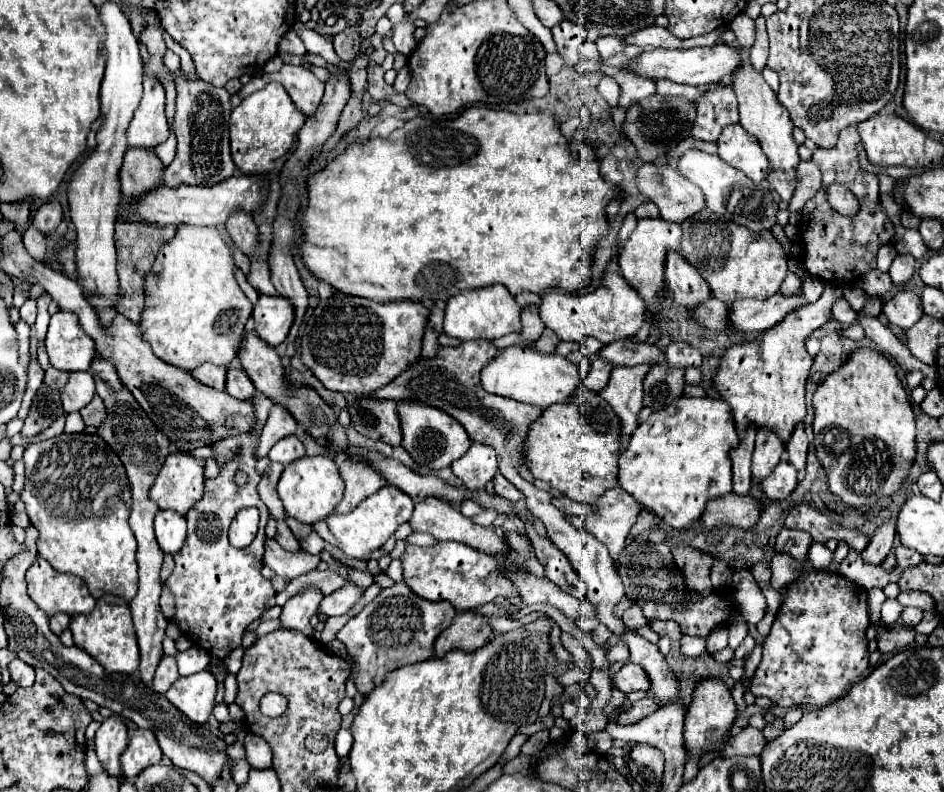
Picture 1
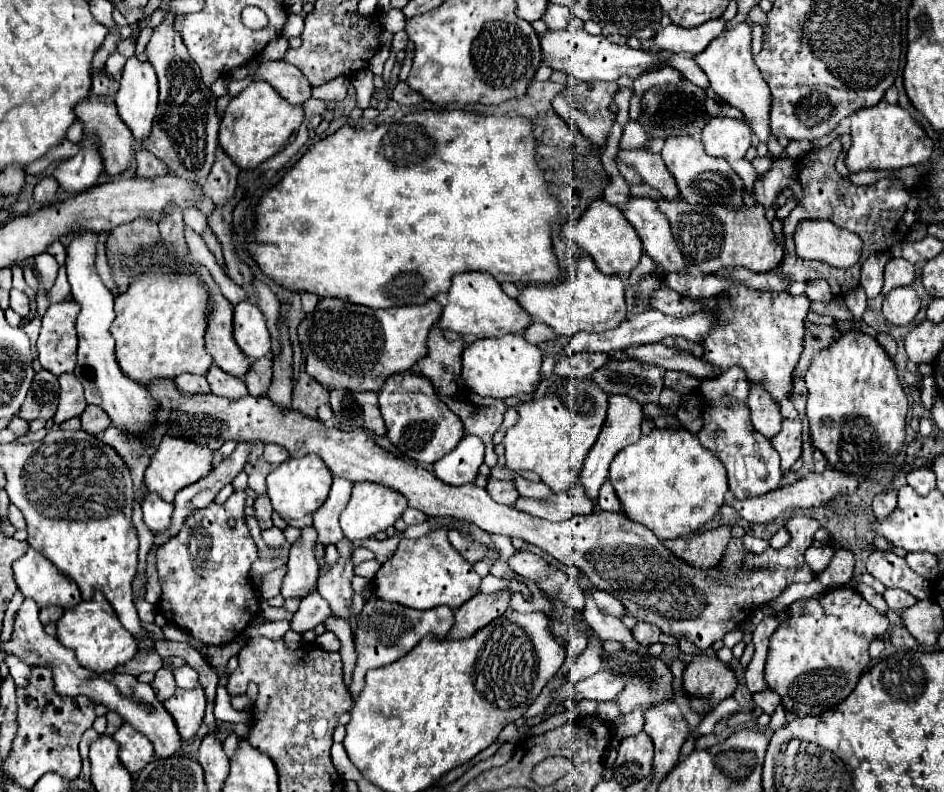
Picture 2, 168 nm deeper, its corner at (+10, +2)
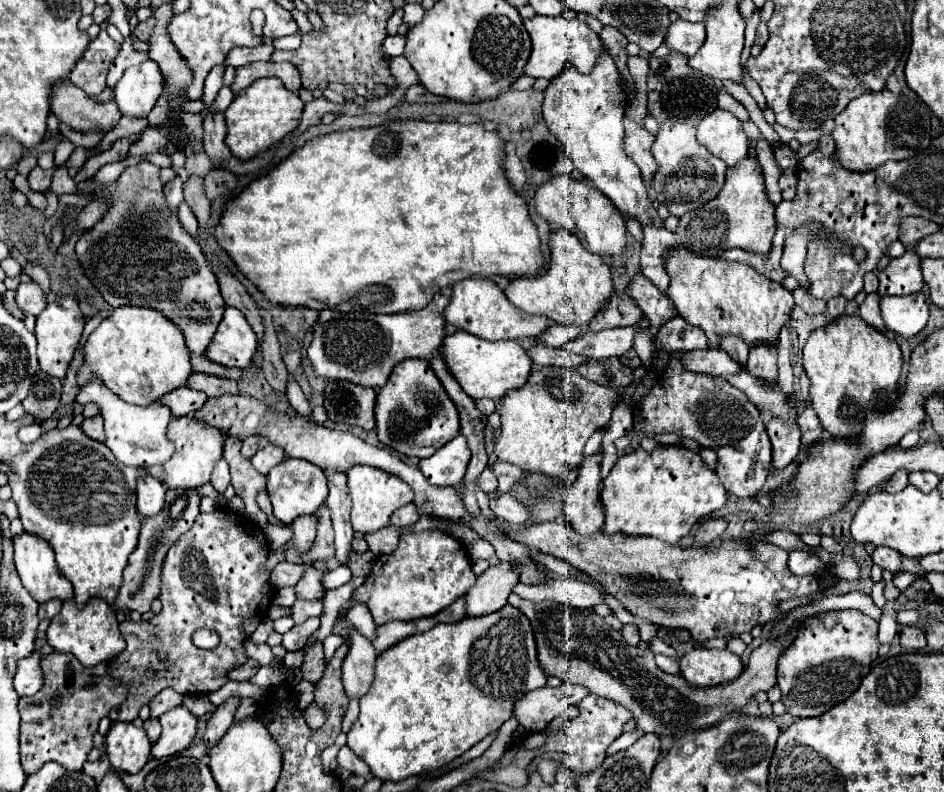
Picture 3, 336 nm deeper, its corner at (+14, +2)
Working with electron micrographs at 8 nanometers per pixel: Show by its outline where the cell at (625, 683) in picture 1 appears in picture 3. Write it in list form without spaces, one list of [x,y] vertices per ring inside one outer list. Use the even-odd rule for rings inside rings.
[[[562,683],[560,687],[542,687],[522,695],[514,705],[514,717],[528,733],[544,731],[552,719],[564,713],[566,707],[576,705],[588,695],[580,685]]]

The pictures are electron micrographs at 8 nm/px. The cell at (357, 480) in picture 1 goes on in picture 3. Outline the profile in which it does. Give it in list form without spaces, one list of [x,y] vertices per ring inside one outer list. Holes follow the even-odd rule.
[[[320,507],[318,509],[318,533],[314,545],[310,547],[310,551],[306,553],[298,553],[294,549],[290,549],[286,553],[286,561],[290,563],[302,563],[302,565],[310,565],[314,561],[322,561],[322,559],[332,559],[334,557],[334,531],[332,531],[332,521],[330,521],[330,513],[328,507]]]

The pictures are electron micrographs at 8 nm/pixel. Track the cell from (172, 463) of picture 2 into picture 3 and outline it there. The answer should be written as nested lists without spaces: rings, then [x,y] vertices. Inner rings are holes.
[[[182,417],[172,419],[168,427],[168,439],[176,445],[176,451],[170,461],[164,463],[166,471],[166,487],[172,489],[194,489],[210,481],[210,475],[216,467],[216,463],[222,459],[222,447],[224,447],[224,433],[206,421],[194,419],[194,417]]]

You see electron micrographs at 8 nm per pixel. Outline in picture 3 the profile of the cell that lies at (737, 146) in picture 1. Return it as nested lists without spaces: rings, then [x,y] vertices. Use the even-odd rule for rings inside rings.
[[[716,109],[708,113],[698,125],[698,141],[728,167],[748,157],[748,137],[730,111]]]

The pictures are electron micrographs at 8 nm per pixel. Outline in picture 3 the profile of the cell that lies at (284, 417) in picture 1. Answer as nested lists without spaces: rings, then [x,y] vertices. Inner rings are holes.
[[[168,489],[166,491],[164,509],[158,515],[148,517],[140,529],[138,547],[130,555],[130,563],[124,569],[124,581],[122,581],[120,593],[114,603],[116,611],[120,611],[120,609],[138,611],[138,613],[150,611],[152,601],[160,595],[160,571],[162,571],[166,553],[178,541],[178,537],[184,535],[192,527],[194,519],[200,513],[198,503],[200,503],[200,495],[196,493],[196,489]]]

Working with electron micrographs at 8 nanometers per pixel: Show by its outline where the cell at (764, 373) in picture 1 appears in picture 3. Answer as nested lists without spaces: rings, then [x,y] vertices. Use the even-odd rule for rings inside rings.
[[[678,243],[670,249],[664,267],[670,275],[666,295],[672,299],[678,315],[706,331],[712,347],[718,347],[718,337],[724,333],[740,335],[748,343],[776,341],[780,329],[790,321],[794,307],[790,291],[780,283],[770,281],[750,265],[704,257]]]

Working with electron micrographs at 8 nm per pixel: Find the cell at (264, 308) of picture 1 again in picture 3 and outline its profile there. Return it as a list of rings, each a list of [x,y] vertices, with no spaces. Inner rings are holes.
[[[226,307],[224,317],[204,357],[224,367],[248,369],[256,349],[258,349],[256,333],[252,331],[244,315],[234,307]]]

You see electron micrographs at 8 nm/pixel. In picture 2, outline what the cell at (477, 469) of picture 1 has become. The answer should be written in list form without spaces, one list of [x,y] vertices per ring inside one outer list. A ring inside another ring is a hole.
[[[464,435],[460,445],[434,465],[434,475],[440,477],[444,483],[458,487],[476,481],[482,463],[484,463],[484,443],[480,441],[480,437]]]

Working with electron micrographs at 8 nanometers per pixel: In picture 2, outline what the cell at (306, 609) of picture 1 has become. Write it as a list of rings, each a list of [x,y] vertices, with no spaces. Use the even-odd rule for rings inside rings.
[[[302,529],[302,537],[290,549],[288,573],[282,581],[280,595],[284,599],[302,599],[310,595],[318,581],[318,561],[314,559],[316,531]]]

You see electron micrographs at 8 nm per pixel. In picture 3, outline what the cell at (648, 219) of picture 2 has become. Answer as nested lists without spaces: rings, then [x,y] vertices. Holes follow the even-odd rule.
[[[602,49],[594,69],[584,75],[576,67],[568,65],[558,77],[550,81],[544,91],[544,121],[562,145],[568,149],[568,155],[578,173],[582,173],[596,189],[600,189],[624,215],[636,217],[642,225],[654,223],[662,227],[662,219],[648,199],[640,169],[624,153],[624,109],[628,95],[620,81],[620,73],[614,65],[614,59],[608,49]]]

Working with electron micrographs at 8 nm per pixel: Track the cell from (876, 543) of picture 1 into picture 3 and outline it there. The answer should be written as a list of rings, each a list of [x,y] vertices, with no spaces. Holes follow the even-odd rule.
[[[896,471],[896,475],[892,475],[884,487],[884,491],[888,493],[896,493],[902,491],[908,485],[908,471]]]

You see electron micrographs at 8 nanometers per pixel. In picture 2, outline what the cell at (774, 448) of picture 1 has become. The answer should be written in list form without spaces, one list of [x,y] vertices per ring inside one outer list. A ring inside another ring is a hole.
[[[750,389],[748,397],[748,409],[750,409],[750,419],[752,427],[764,435],[766,439],[772,439],[780,431],[780,407],[764,393],[764,389]]]

